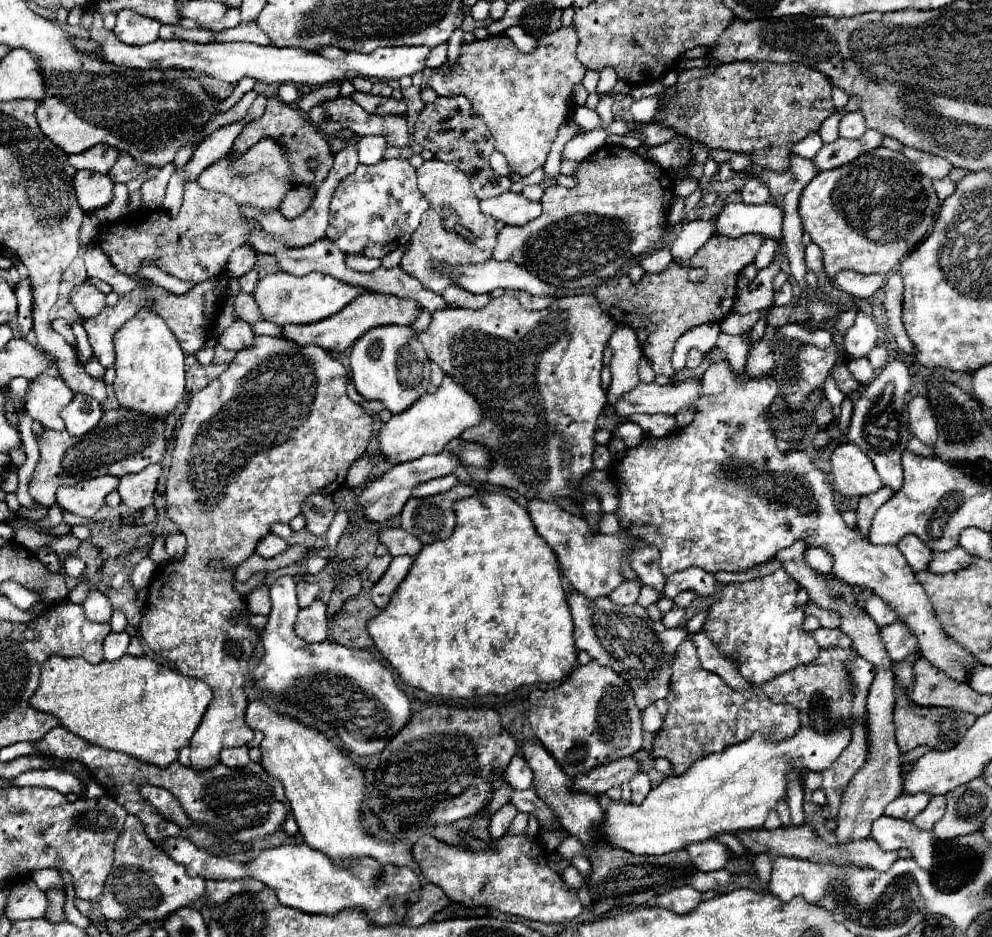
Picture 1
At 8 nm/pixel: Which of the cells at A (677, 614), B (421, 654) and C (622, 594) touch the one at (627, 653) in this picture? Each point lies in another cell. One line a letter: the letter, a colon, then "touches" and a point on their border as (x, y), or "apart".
A: touches (670, 627)
B: touches (572, 622)
C: touches (619, 604)

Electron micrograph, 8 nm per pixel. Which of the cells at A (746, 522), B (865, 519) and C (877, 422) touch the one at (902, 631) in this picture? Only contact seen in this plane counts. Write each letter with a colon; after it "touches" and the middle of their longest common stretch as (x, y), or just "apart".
A: touches (911, 631)
B: apart
C: apart

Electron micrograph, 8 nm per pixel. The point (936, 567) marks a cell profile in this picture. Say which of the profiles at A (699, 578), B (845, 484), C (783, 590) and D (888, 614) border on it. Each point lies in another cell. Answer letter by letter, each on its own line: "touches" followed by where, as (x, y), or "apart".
A: apart
B: apart
C: apart
D: apart

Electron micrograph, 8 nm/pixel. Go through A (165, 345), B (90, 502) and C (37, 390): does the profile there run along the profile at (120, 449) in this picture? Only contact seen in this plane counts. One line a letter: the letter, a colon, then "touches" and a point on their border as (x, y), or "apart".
A: touches (143, 412)
B: touches (82, 481)
C: touches (54, 429)

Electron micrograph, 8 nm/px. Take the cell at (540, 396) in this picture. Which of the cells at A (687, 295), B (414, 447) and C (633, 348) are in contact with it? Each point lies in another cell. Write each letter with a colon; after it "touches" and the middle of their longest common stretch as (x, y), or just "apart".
A: touches (603, 310)
B: touches (473, 395)
C: touches (611, 334)

